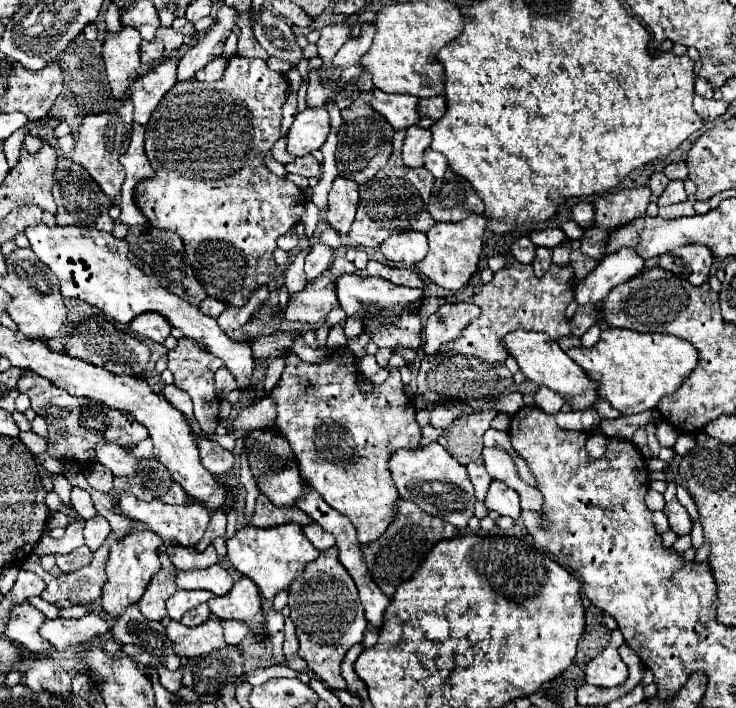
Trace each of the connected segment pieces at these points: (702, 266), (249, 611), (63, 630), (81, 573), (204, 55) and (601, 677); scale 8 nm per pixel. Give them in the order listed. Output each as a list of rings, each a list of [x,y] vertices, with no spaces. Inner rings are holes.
[[[701,245],[679,247],[677,251],[659,257],[659,267],[673,271],[679,277],[685,277],[693,285],[703,285],[709,279],[711,263],[713,255],[709,255],[709,249]]]
[[[241,577],[233,585],[233,591],[229,591],[229,595],[215,597],[213,601],[209,601],[209,607],[215,617],[243,621],[261,643],[265,643],[265,641],[269,643],[269,633],[265,631],[259,589],[251,579]]]
[[[97,613],[85,615],[81,619],[45,619],[39,629],[41,637],[47,639],[57,651],[65,651],[71,645],[87,643],[107,631],[107,623]]]
[[[105,543],[97,553],[93,553],[93,559],[87,567],[81,567],[73,573],[63,573],[61,577],[49,577],[41,597],[55,607],[89,605],[97,601],[103,593],[103,585],[107,583],[107,555],[109,547]]]
[[[227,5],[219,7],[217,23],[209,31],[201,33],[193,43],[193,47],[181,57],[179,69],[177,69],[179,81],[193,79],[195,71],[205,67],[205,63],[213,61],[223,51],[227,37],[233,33],[233,27],[237,25],[237,17],[239,15],[233,7],[227,7]]]
[[[619,629],[612,631],[609,647],[585,665],[585,683],[595,687],[615,687],[627,679],[627,665],[617,651],[624,642]]]

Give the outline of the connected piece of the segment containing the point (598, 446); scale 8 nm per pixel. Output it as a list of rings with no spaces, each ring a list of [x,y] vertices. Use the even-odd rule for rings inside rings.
[[[593,429],[589,439],[587,439],[587,451],[591,453],[591,457],[601,457],[605,453],[605,445],[607,445],[607,435],[601,433],[599,429]]]

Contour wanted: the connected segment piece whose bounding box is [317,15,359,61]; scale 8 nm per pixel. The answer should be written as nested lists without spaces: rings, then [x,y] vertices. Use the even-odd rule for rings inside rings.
[[[351,15],[345,23],[337,23],[337,25],[327,25],[321,29],[321,37],[317,41],[317,55],[323,61],[331,61],[333,55],[339,51],[339,47],[351,39],[349,31],[351,25],[357,21],[359,15]]]

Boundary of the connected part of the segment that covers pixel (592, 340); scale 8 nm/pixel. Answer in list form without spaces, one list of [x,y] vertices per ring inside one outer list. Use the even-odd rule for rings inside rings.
[[[598,324],[593,325],[582,337],[581,344],[584,347],[592,347],[599,341],[601,329]]]

